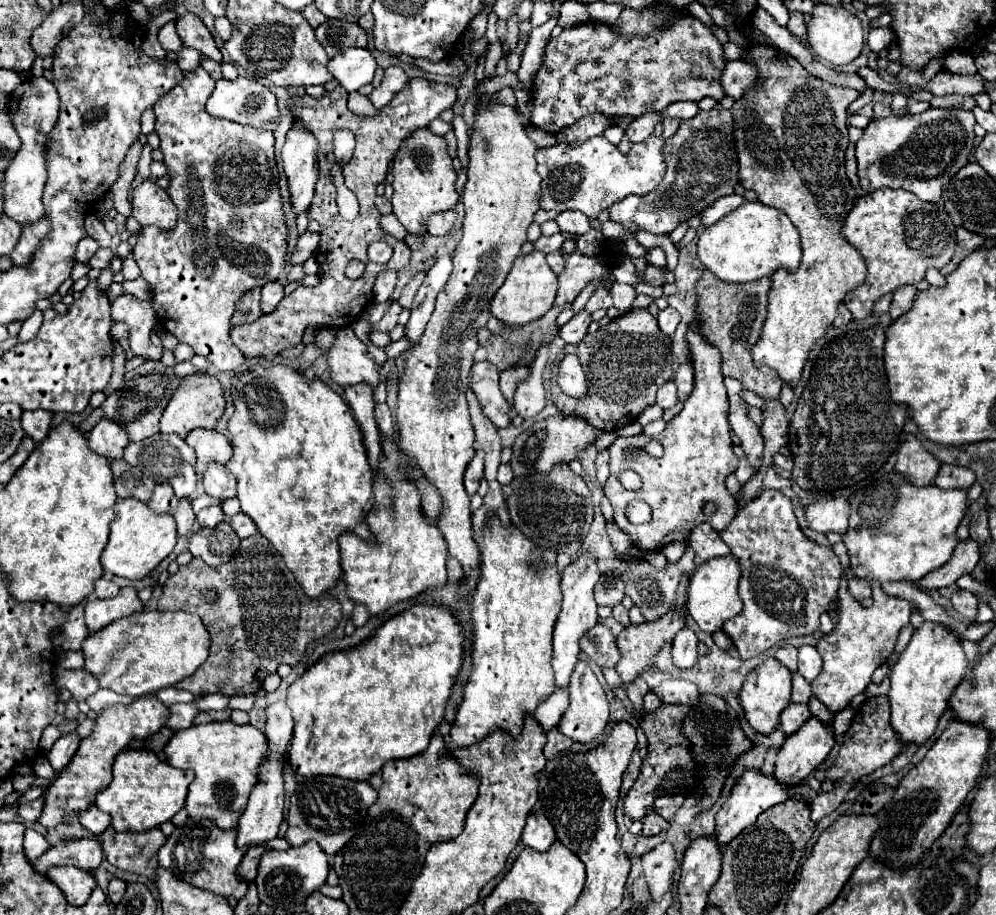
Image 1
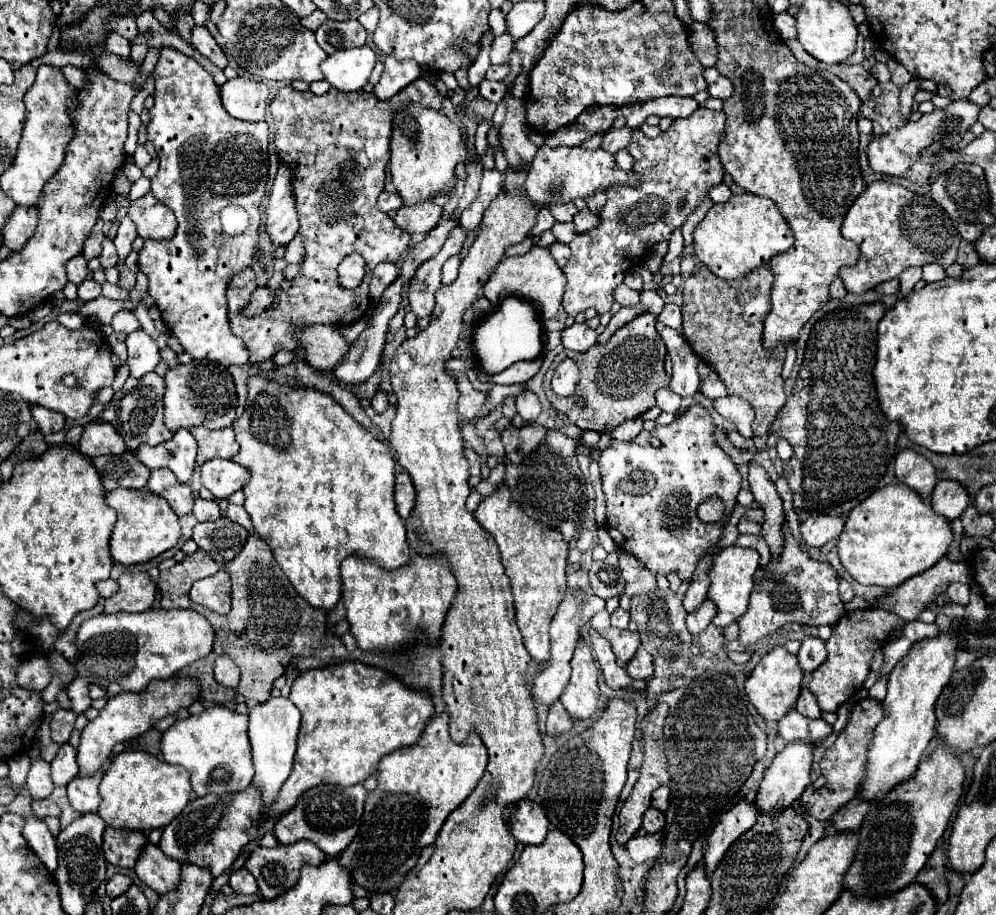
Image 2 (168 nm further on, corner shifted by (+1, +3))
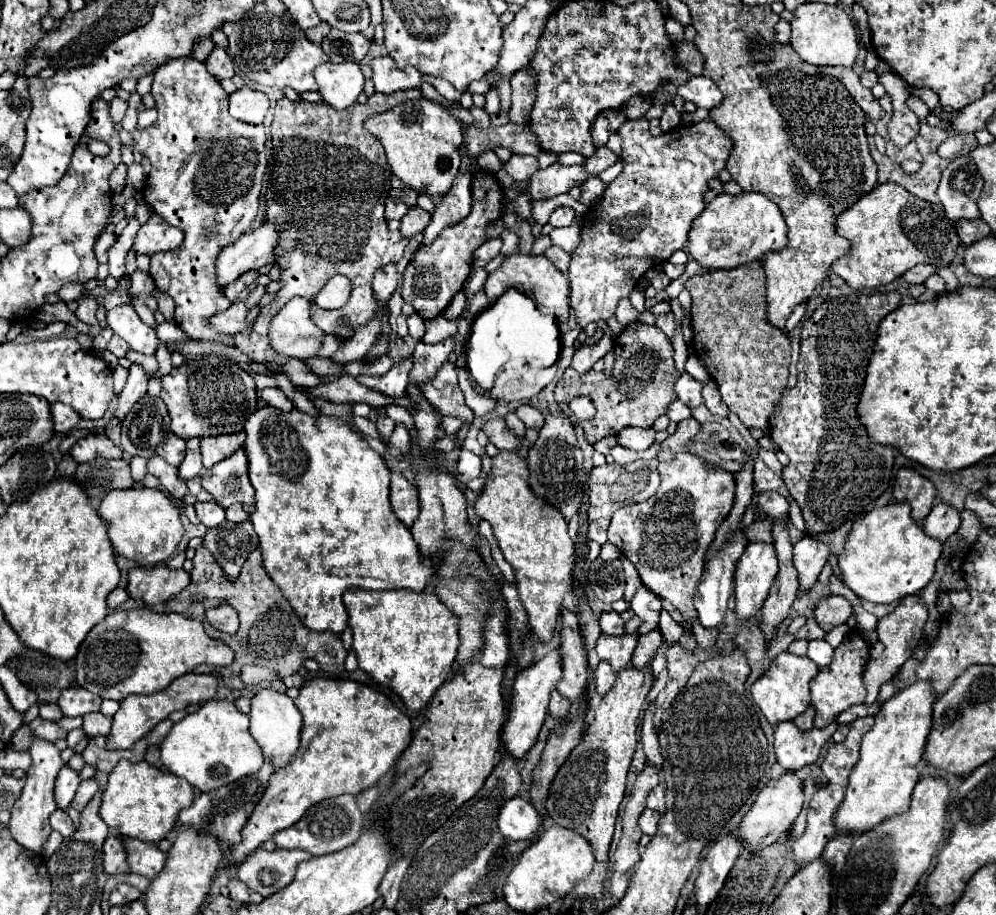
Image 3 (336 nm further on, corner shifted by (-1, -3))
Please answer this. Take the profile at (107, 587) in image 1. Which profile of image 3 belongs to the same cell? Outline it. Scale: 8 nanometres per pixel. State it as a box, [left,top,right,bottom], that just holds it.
[108,587,128,611]

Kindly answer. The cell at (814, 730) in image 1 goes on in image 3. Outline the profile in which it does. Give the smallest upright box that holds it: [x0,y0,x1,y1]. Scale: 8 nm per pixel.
[740,775,804,853]

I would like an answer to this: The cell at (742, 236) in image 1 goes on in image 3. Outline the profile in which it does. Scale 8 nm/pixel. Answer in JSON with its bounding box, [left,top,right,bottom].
[688,193,786,269]

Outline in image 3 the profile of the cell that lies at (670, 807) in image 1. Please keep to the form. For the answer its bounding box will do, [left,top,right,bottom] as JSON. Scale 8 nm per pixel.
[646,783,666,813]

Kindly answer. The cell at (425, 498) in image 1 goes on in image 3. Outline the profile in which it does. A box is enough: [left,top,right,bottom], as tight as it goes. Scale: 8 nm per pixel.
[390,471,420,527]

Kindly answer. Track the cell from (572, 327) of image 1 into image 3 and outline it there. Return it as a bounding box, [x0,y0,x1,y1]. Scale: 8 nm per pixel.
[572,335,614,373]

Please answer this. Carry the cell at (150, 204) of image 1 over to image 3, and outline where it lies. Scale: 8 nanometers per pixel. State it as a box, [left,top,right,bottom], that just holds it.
[134,215,184,255]

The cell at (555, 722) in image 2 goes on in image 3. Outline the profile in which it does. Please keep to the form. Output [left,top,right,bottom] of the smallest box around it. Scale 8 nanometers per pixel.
[550,691,572,719]

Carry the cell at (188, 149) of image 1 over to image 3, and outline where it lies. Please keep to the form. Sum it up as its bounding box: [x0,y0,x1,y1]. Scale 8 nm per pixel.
[134,59,266,343]

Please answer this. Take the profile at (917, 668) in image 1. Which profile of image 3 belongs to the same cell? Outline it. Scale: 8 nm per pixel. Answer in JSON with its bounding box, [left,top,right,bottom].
[834,681,936,833]

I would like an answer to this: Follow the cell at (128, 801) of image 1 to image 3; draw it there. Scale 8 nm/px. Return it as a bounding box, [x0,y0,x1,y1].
[100,759,192,843]

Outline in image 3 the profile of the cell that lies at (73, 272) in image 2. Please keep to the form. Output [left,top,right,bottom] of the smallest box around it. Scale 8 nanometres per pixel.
[58,283,84,301]

